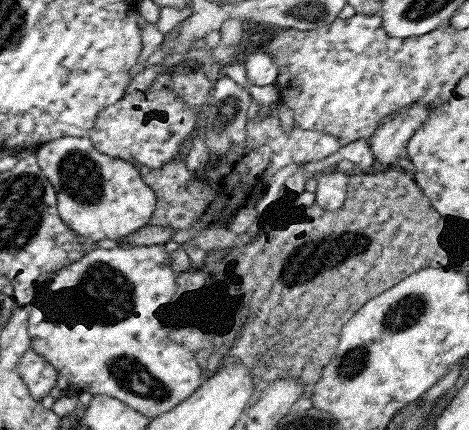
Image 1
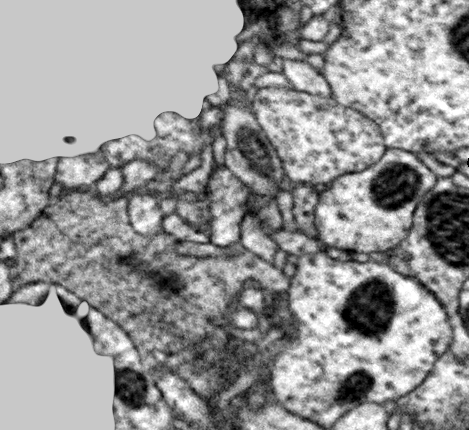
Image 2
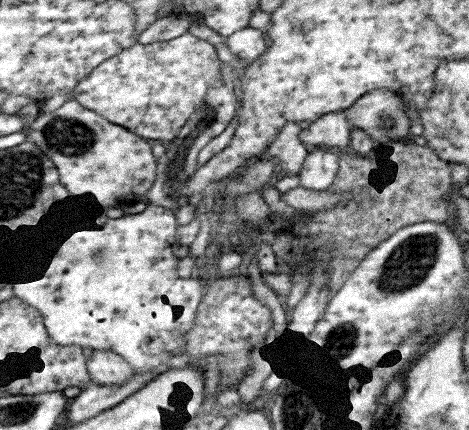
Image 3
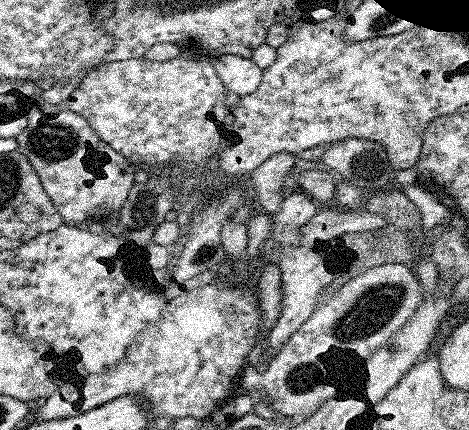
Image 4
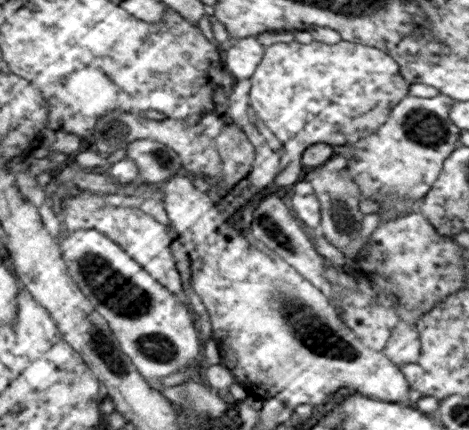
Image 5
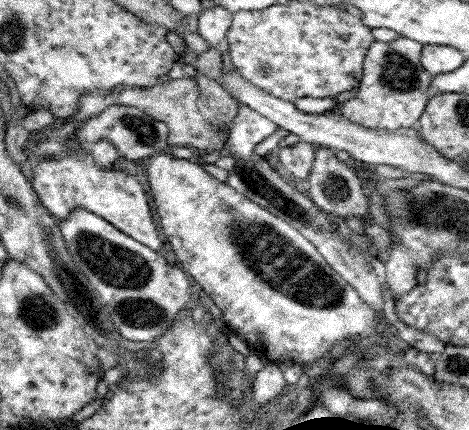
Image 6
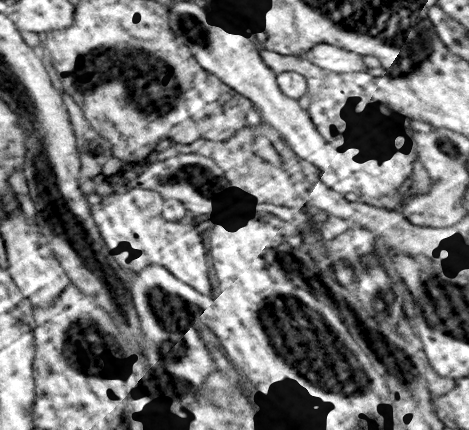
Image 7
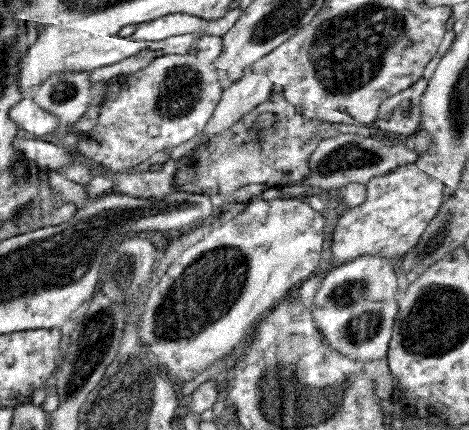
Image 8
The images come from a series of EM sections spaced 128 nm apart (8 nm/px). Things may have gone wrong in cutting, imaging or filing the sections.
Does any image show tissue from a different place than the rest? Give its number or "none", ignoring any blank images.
none

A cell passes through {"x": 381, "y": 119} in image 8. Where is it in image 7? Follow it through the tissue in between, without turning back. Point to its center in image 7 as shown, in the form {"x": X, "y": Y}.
{"x": 93, "y": 150}

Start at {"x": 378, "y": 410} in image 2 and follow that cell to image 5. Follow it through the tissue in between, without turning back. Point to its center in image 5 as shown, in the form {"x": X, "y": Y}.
{"x": 403, "y": 346}

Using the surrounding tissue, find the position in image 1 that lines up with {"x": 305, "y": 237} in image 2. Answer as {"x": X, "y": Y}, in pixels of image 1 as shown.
{"x": 165, "y": 221}

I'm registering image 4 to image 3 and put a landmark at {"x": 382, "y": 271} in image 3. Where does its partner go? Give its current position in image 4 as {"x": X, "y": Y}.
{"x": 353, "y": 312}

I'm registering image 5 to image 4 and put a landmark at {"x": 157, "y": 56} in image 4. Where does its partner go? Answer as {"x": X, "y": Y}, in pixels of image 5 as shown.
{"x": 329, "y": 39}

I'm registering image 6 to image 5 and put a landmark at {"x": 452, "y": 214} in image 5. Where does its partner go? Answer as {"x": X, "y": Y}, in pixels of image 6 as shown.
{"x": 435, "y": 160}

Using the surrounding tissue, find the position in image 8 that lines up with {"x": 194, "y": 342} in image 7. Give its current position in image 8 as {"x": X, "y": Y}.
{"x": 316, "y": 298}

